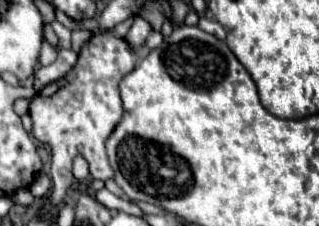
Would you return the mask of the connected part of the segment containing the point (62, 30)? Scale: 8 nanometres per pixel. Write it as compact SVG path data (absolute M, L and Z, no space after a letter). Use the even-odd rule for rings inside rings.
M53 21L51 25L53 25L53 29L55 29L55 35L59 37L59 45L61 45L63 49L71 49L71 31L69 31L65 25L61 25L59 21Z

